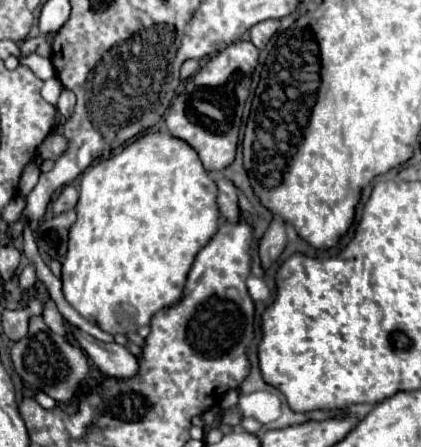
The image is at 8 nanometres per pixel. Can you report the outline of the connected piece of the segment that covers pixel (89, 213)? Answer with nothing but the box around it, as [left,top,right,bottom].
[61,132,219,334]

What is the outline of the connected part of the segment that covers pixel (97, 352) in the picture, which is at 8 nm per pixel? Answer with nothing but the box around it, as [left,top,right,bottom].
[73,328,139,380]

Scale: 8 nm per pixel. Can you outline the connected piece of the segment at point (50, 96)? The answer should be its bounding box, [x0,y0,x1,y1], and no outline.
[41,78,63,106]

